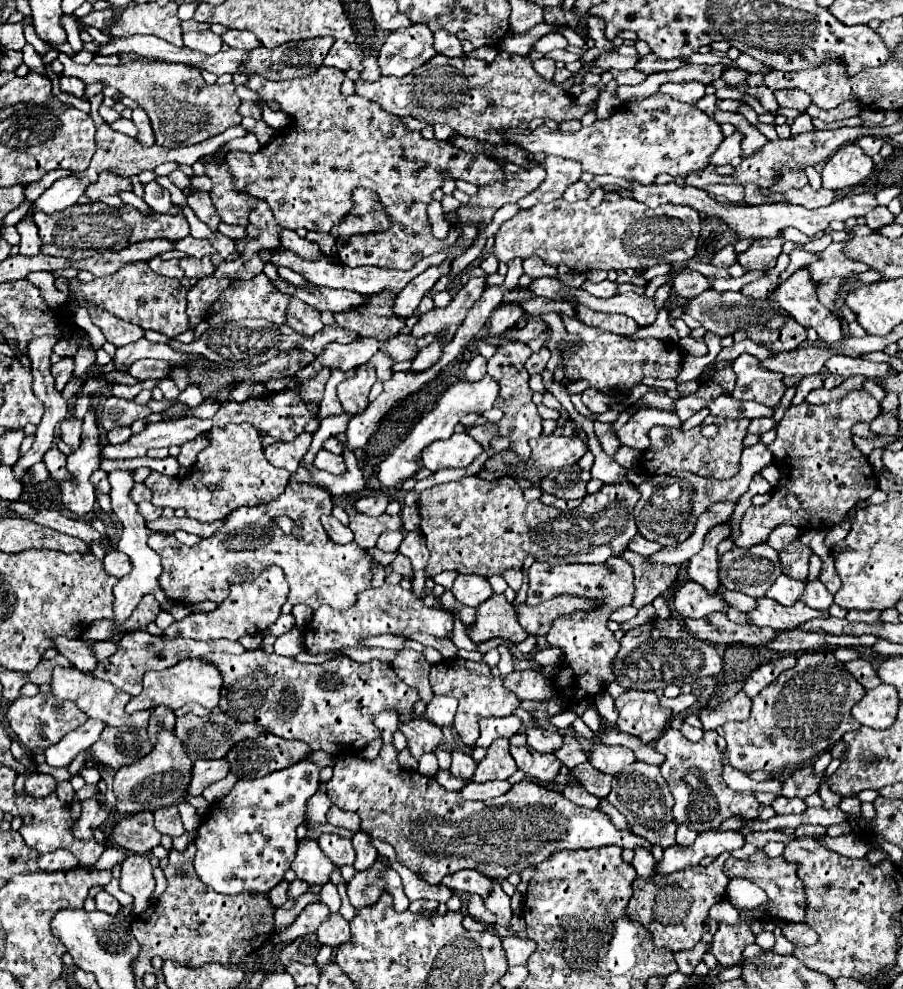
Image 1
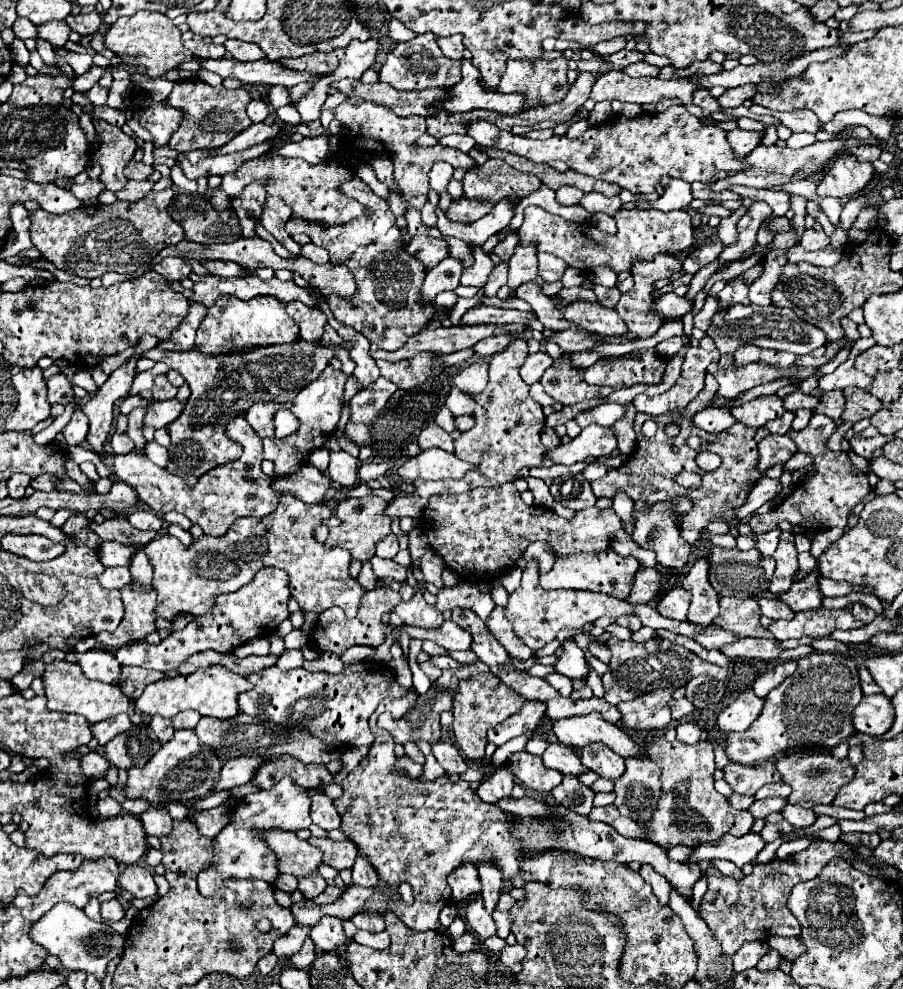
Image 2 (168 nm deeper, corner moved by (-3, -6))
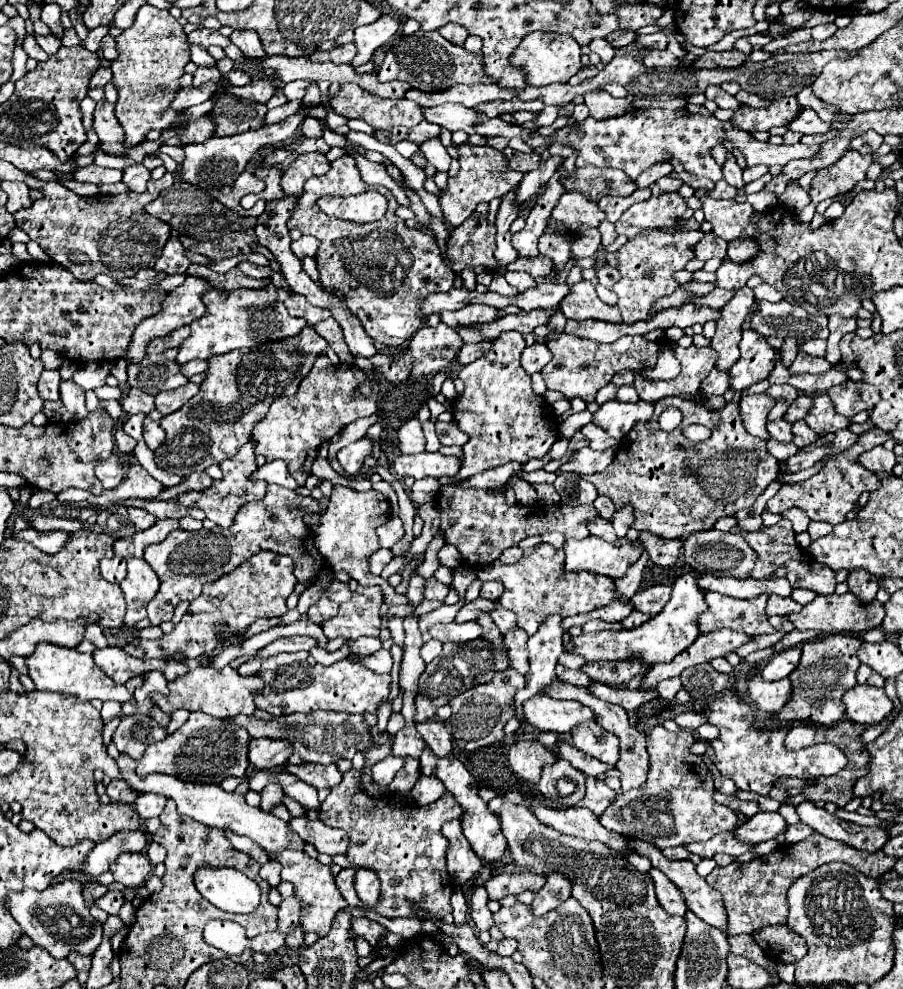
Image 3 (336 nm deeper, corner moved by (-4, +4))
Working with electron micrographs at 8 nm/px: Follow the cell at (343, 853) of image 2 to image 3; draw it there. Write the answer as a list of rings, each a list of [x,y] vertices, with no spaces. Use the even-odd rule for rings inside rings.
[[[306,817],[292,819],[290,827],[310,845],[314,845],[320,853],[326,855],[344,855],[348,851],[348,835],[342,829],[334,829],[324,825],[322,821],[312,821]]]

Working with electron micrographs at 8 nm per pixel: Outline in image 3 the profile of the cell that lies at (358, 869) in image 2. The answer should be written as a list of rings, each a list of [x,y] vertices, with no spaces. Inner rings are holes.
[[[356,867],[356,893],[364,905],[374,905],[380,897],[380,879],[372,869],[366,867]]]

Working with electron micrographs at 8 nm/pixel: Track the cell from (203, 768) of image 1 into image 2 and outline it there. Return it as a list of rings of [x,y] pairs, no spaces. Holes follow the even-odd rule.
[[[235,757],[235,759],[227,761],[221,771],[219,787],[215,787],[215,791],[233,789],[235,785],[249,783],[253,779],[253,775],[257,773],[257,767],[263,765],[263,761],[267,761],[267,759],[265,757]]]

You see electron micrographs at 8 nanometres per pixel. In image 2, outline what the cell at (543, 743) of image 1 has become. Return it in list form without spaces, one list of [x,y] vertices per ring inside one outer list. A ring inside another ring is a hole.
[[[551,743],[547,751],[543,753],[543,763],[563,775],[583,775],[587,773],[587,767],[581,763],[579,755],[571,747],[563,747],[561,743]]]

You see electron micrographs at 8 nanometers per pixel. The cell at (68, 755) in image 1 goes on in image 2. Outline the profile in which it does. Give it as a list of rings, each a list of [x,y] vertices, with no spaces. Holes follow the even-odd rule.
[[[119,713],[107,721],[101,721],[101,723],[95,723],[91,729],[93,729],[93,737],[99,741],[99,745],[105,745],[107,741],[111,741],[111,737],[127,731],[133,723],[129,721],[129,717],[125,713]]]

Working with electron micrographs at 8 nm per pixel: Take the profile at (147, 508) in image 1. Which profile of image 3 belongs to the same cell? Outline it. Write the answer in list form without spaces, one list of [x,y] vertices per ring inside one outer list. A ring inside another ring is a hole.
[[[130,507],[128,515],[130,515],[132,523],[136,525],[136,529],[140,529],[140,531],[148,529],[156,521],[156,517],[152,517],[152,513],[148,513],[146,509],[138,509],[138,507]]]

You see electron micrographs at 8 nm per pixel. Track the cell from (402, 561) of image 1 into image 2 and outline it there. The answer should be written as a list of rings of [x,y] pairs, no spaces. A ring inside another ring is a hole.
[[[373,557],[371,559],[371,567],[373,567],[373,573],[379,577],[379,579],[385,579],[385,577],[391,577],[393,581],[405,581],[405,567],[395,563],[393,559],[381,559],[381,557]]]

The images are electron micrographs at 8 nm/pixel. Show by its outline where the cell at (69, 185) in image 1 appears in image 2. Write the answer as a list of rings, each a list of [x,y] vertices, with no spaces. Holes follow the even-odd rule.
[[[89,179],[83,185],[75,183],[73,185],[73,195],[81,201],[87,201],[87,199],[95,199],[103,189],[105,189],[105,185],[99,179]]]

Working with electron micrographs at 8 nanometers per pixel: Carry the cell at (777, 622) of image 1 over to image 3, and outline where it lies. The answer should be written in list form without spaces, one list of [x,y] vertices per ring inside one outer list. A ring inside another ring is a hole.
[[[850,591],[844,595],[818,595],[812,603],[804,605],[800,613],[792,613],[788,615],[788,621],[794,623],[794,627],[798,631],[806,631],[806,629],[816,629],[816,631],[826,631],[826,633],[864,633],[872,627],[878,627],[884,619],[884,605],[880,601],[872,601],[872,603],[862,603],[858,597],[854,597]]]

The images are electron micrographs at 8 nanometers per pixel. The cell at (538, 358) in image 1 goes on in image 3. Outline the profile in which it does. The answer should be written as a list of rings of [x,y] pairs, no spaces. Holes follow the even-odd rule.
[[[538,341],[538,343],[534,343],[532,347],[526,347],[526,349],[522,351],[522,359],[520,359],[520,361],[522,361],[524,371],[526,371],[528,375],[532,375],[532,373],[538,373],[550,359],[552,359],[550,349],[546,347],[546,343]]]

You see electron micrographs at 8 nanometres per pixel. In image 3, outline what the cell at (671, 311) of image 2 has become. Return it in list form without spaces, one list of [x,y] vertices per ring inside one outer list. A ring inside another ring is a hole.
[[[716,287],[716,289],[714,289],[712,293],[708,293],[708,295],[694,297],[690,303],[692,303],[692,305],[706,305],[706,307],[712,307],[712,309],[720,309],[730,297],[732,297],[732,291],[724,291],[724,289]]]

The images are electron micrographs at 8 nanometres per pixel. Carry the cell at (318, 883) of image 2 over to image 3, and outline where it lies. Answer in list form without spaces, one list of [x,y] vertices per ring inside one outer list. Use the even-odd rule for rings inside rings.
[[[280,851],[276,857],[272,857],[276,861],[282,863],[282,879],[284,881],[292,881],[294,889],[296,889],[296,897],[300,897],[302,905],[304,905],[304,917],[302,917],[302,927],[306,931],[314,931],[320,937],[324,937],[330,927],[332,927],[332,919],[334,915],[344,909],[348,903],[342,899],[342,895],[338,893],[338,887],[334,885],[334,877],[330,873],[328,865],[322,865],[320,861],[308,857],[304,851]]]

